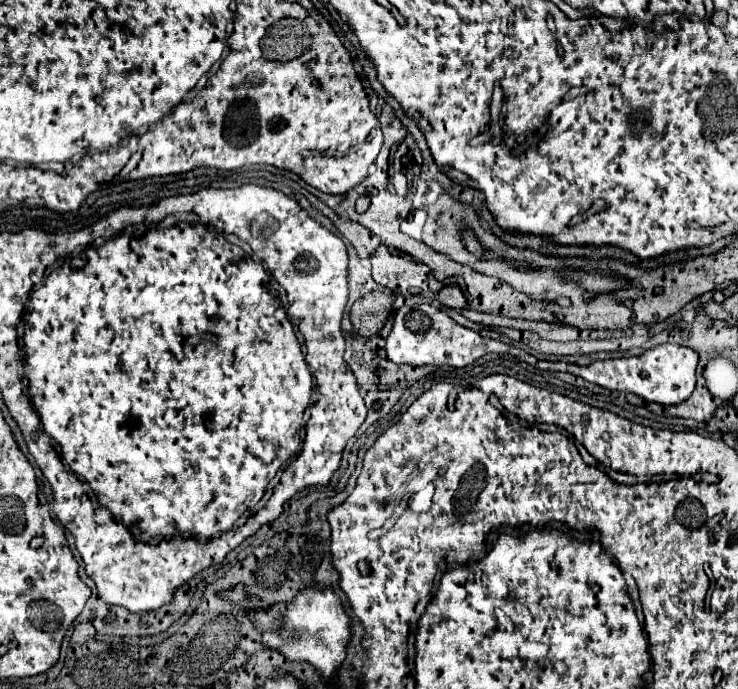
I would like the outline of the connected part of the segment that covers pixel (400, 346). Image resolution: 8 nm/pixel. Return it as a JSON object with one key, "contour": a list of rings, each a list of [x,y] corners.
{"contour":[[[403,305],[395,313],[393,329],[387,337],[387,355],[395,363],[409,365],[451,365],[465,367],[487,353],[489,339],[455,323],[449,315],[433,305]]]}

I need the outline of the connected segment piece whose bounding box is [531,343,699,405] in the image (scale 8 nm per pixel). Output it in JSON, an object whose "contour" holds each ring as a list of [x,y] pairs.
{"contour":[[[665,343],[665,345],[659,345],[655,349],[649,349],[639,357],[595,361],[587,367],[579,367],[579,365],[567,364],[562,361],[538,360],[531,355],[531,365],[539,369],[573,373],[573,375],[583,377],[589,383],[597,383],[605,389],[635,393],[635,395],[643,397],[645,401],[655,401],[661,405],[681,403],[693,393],[697,361],[699,361],[699,357],[693,349],[673,345],[673,343]]]}

